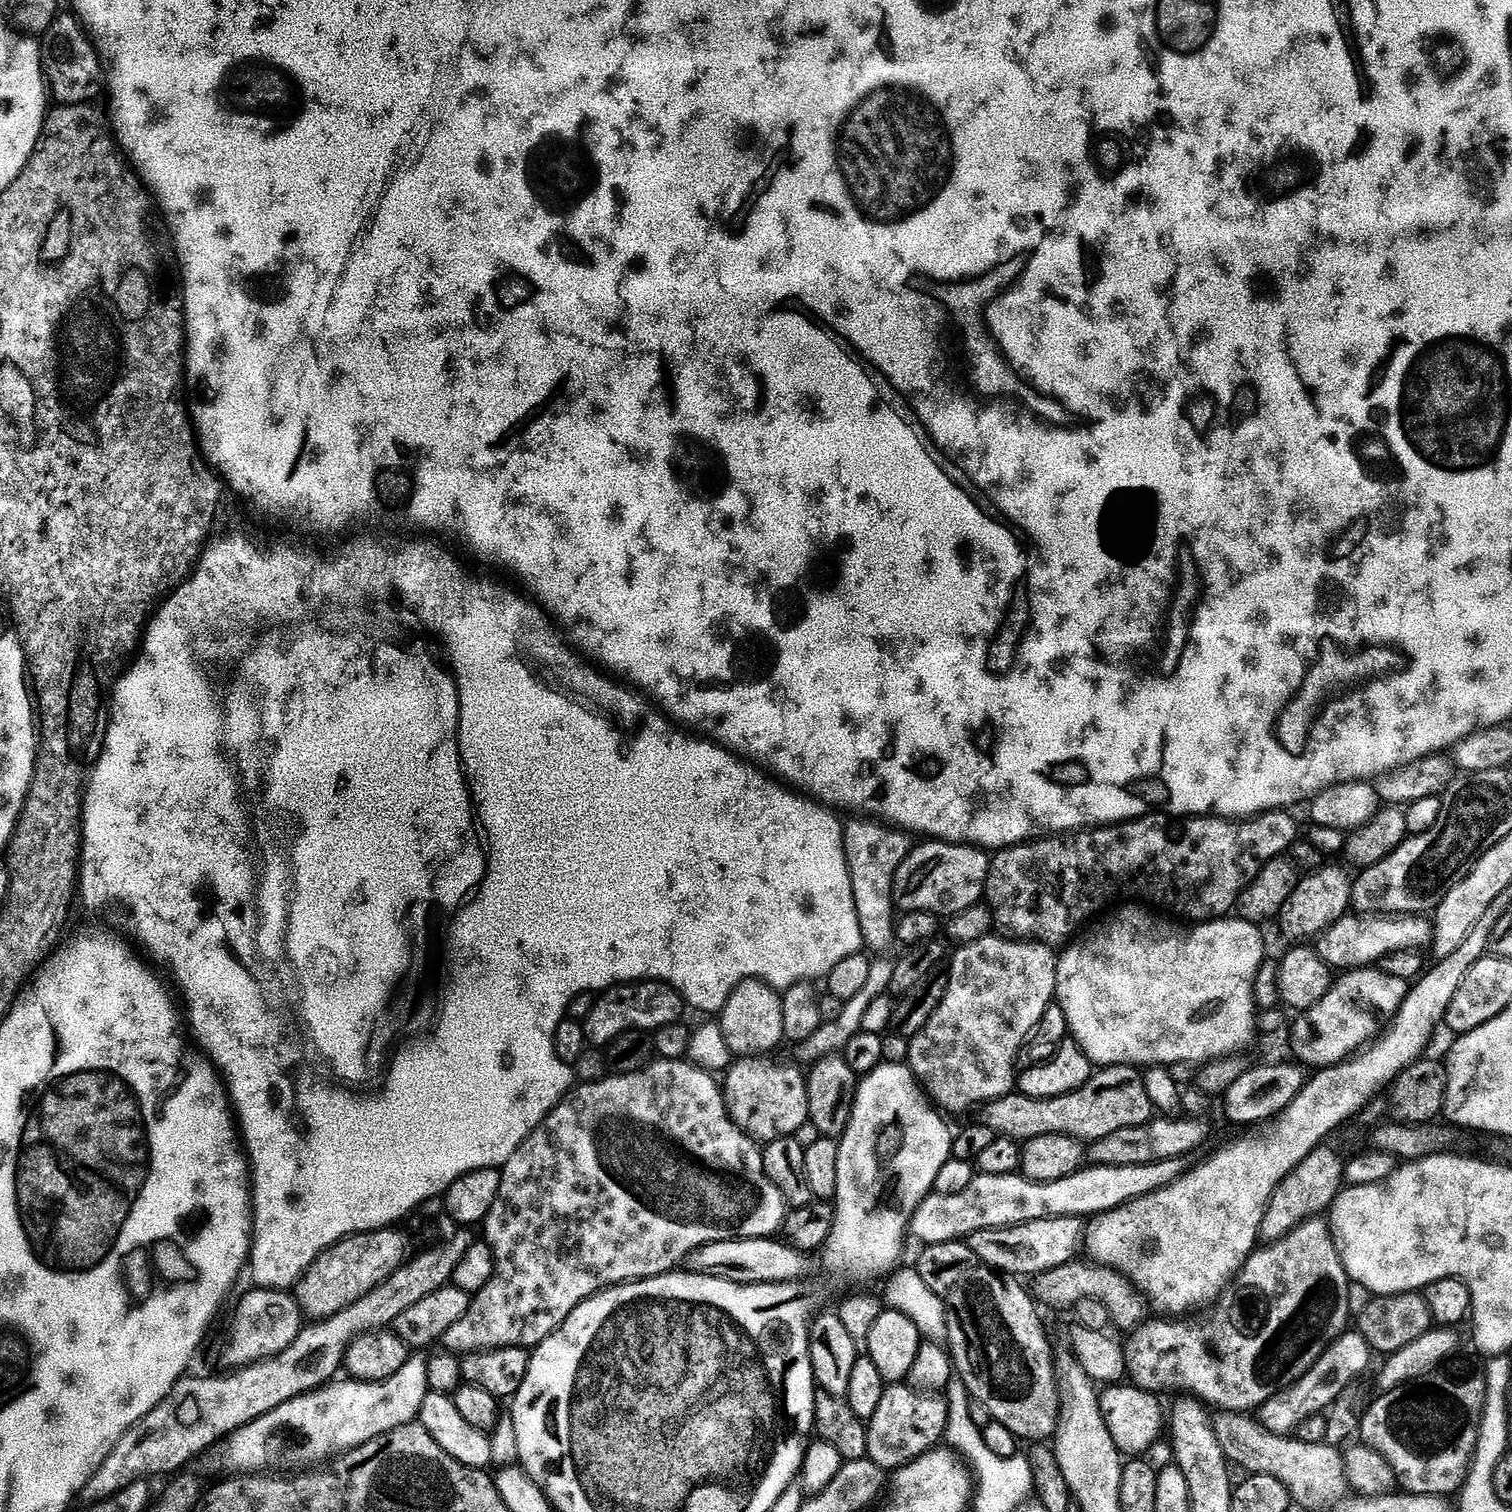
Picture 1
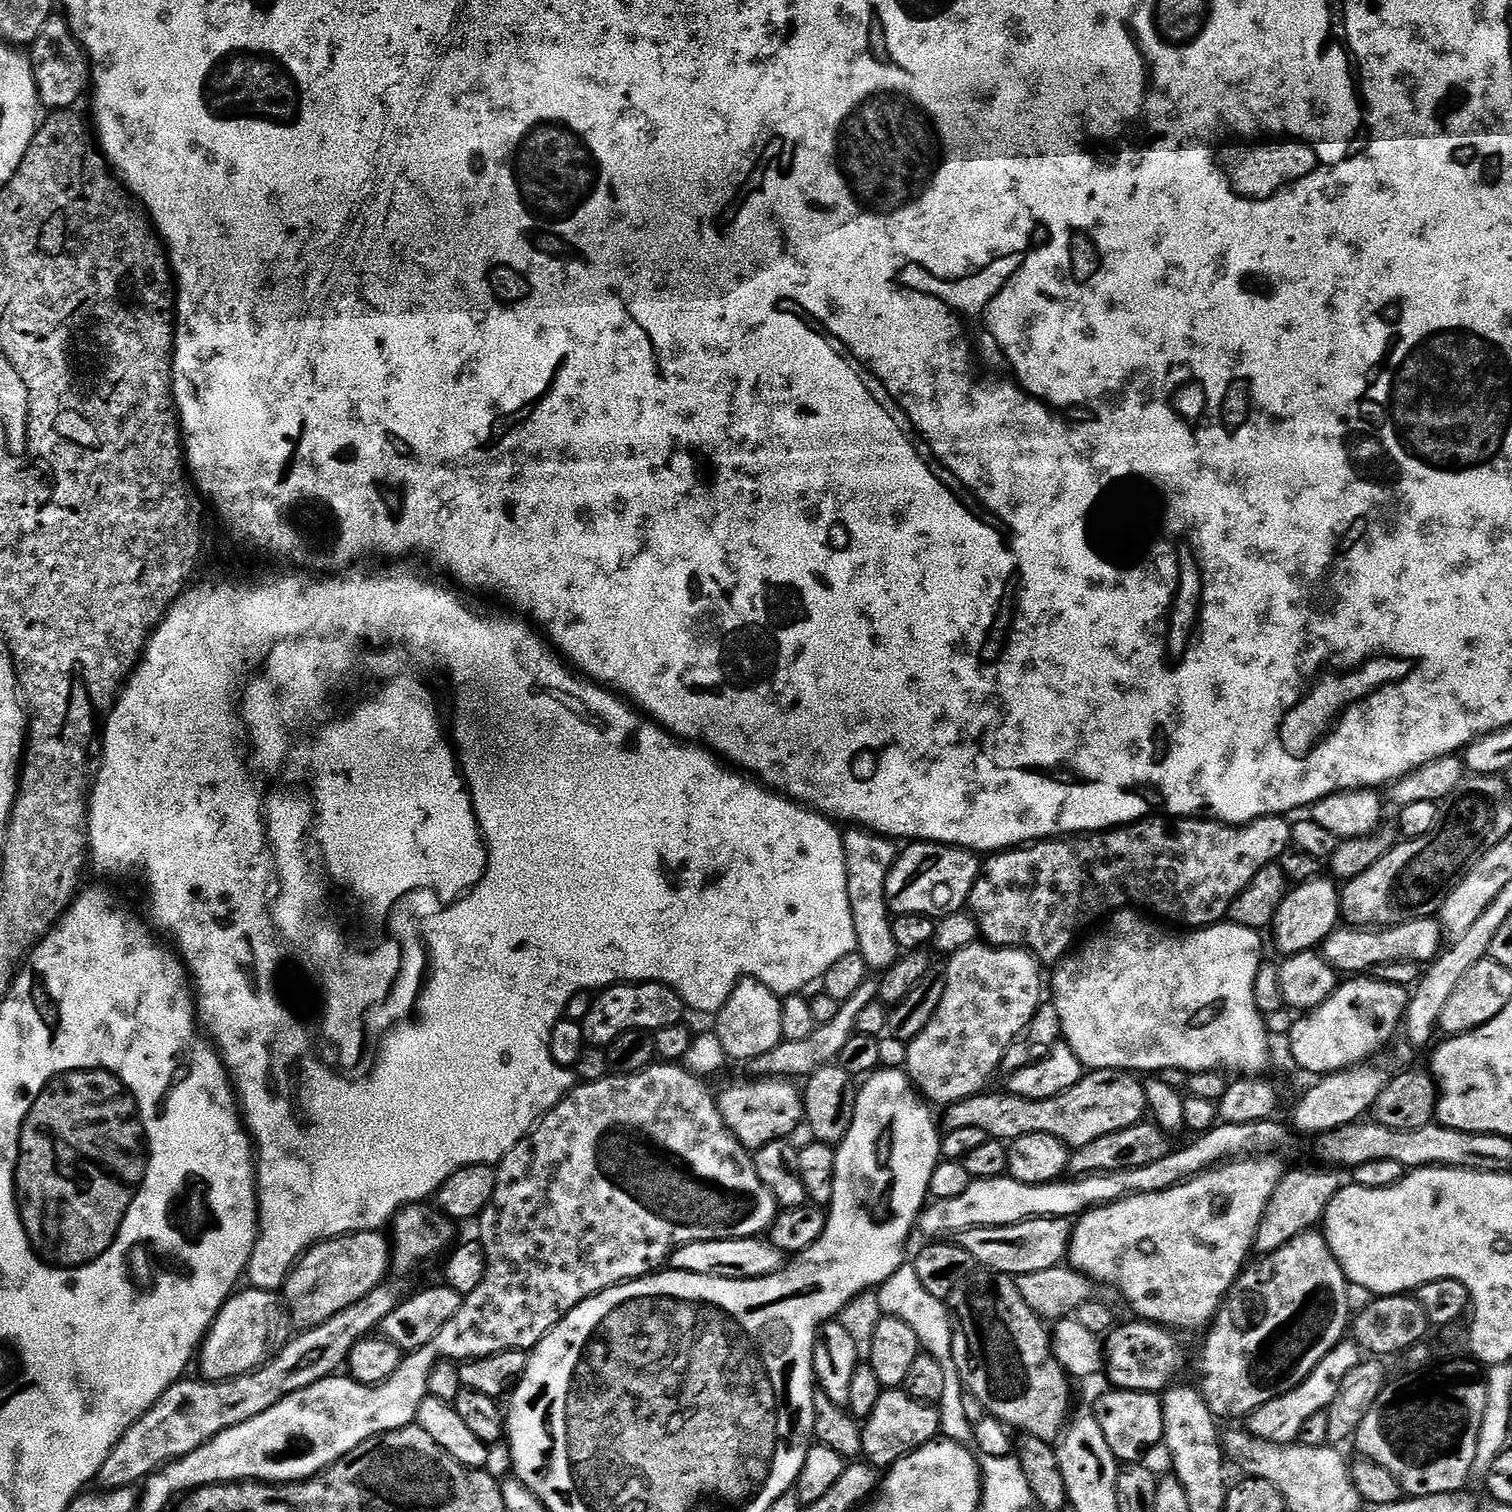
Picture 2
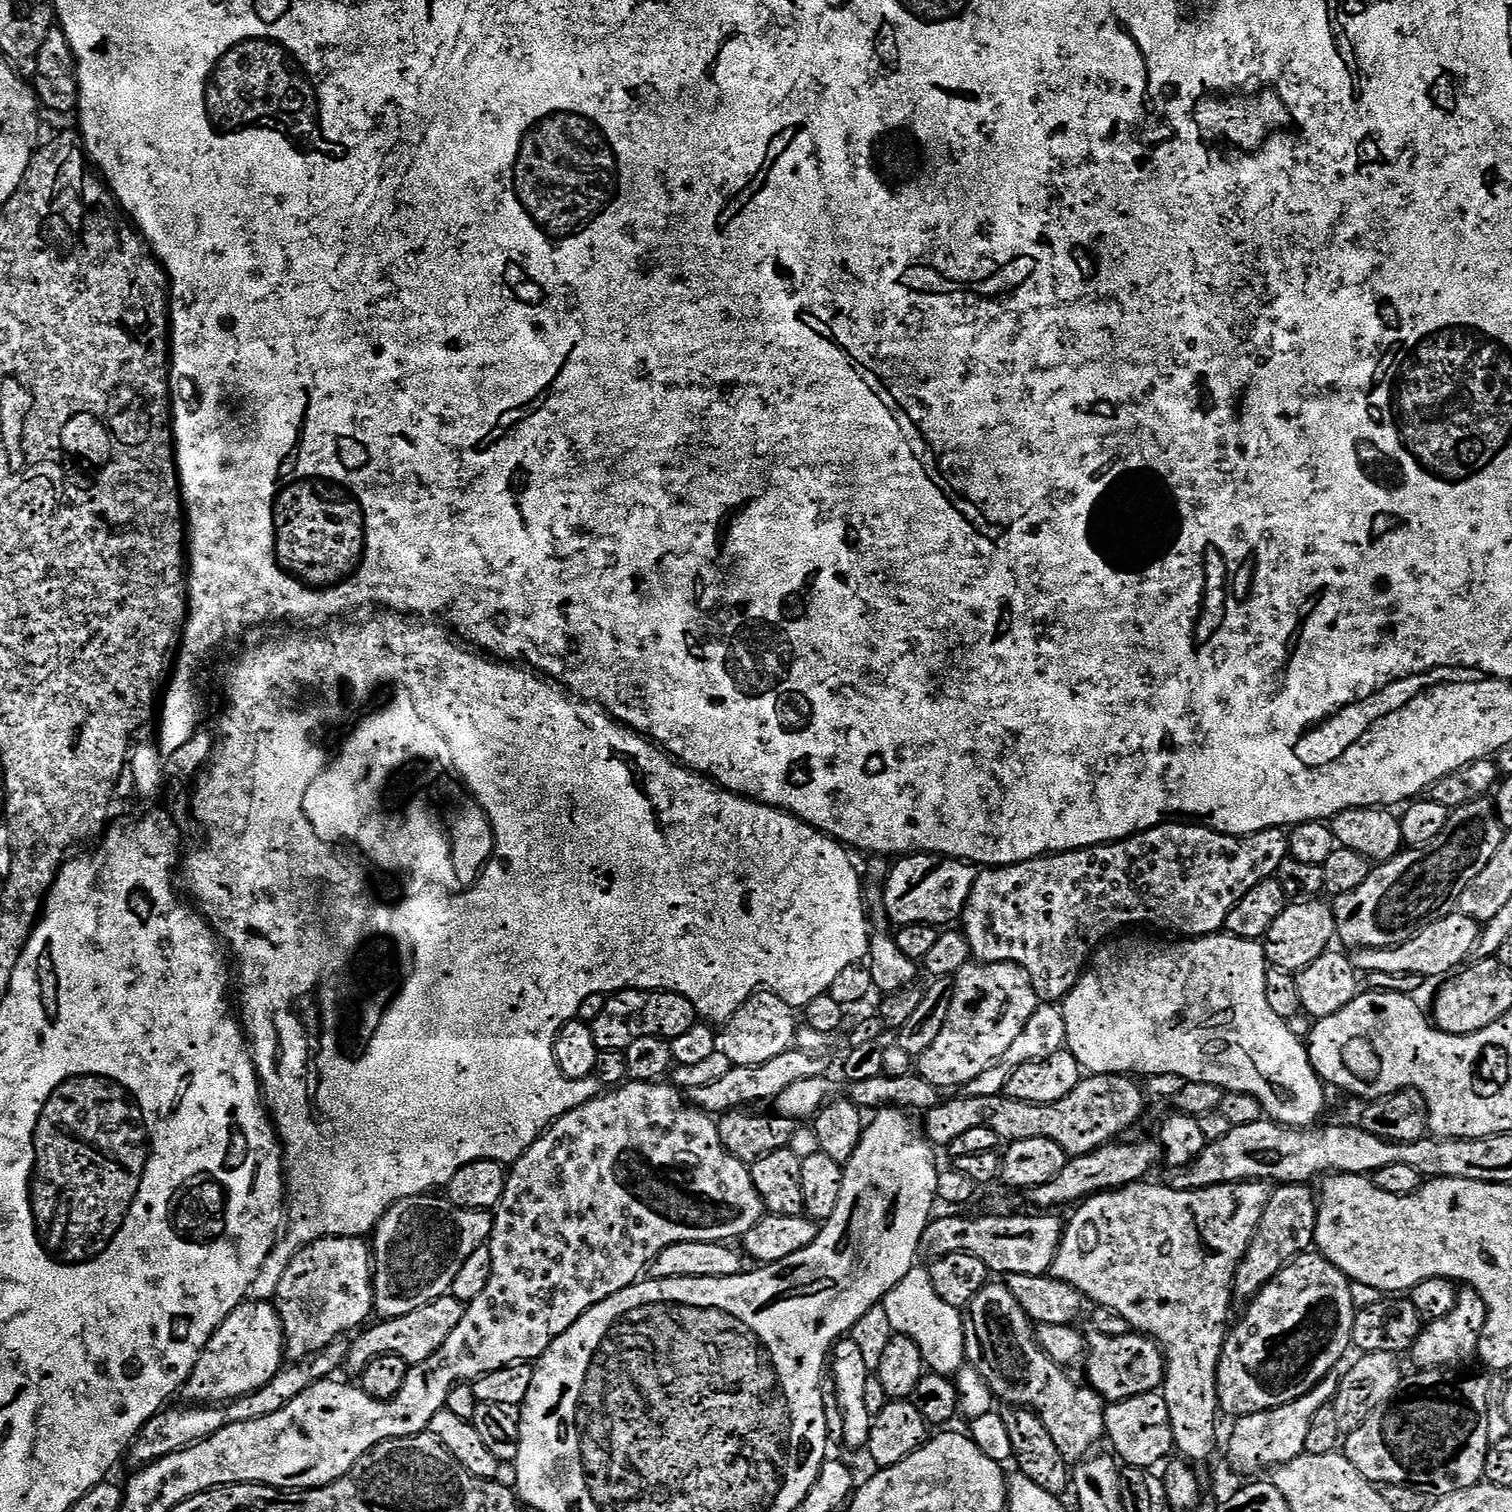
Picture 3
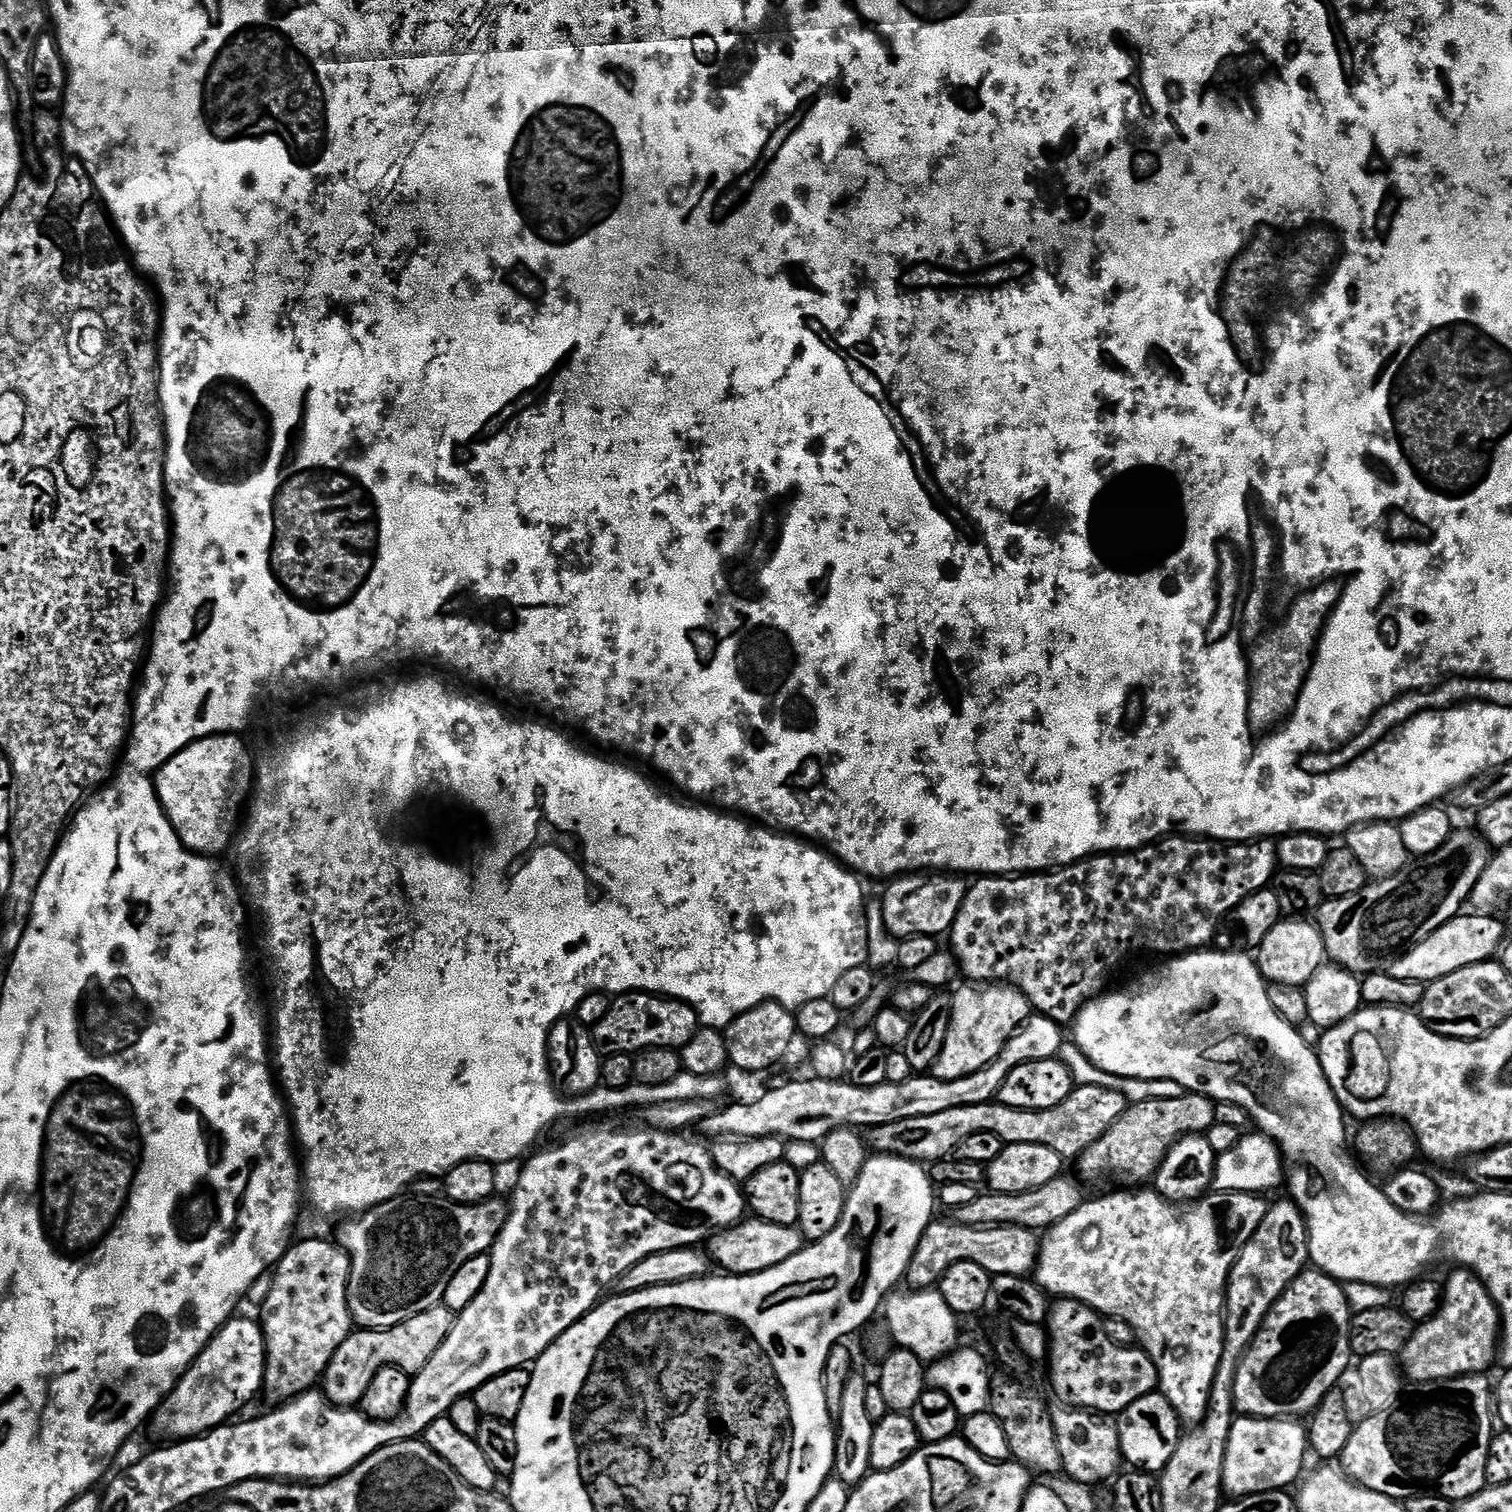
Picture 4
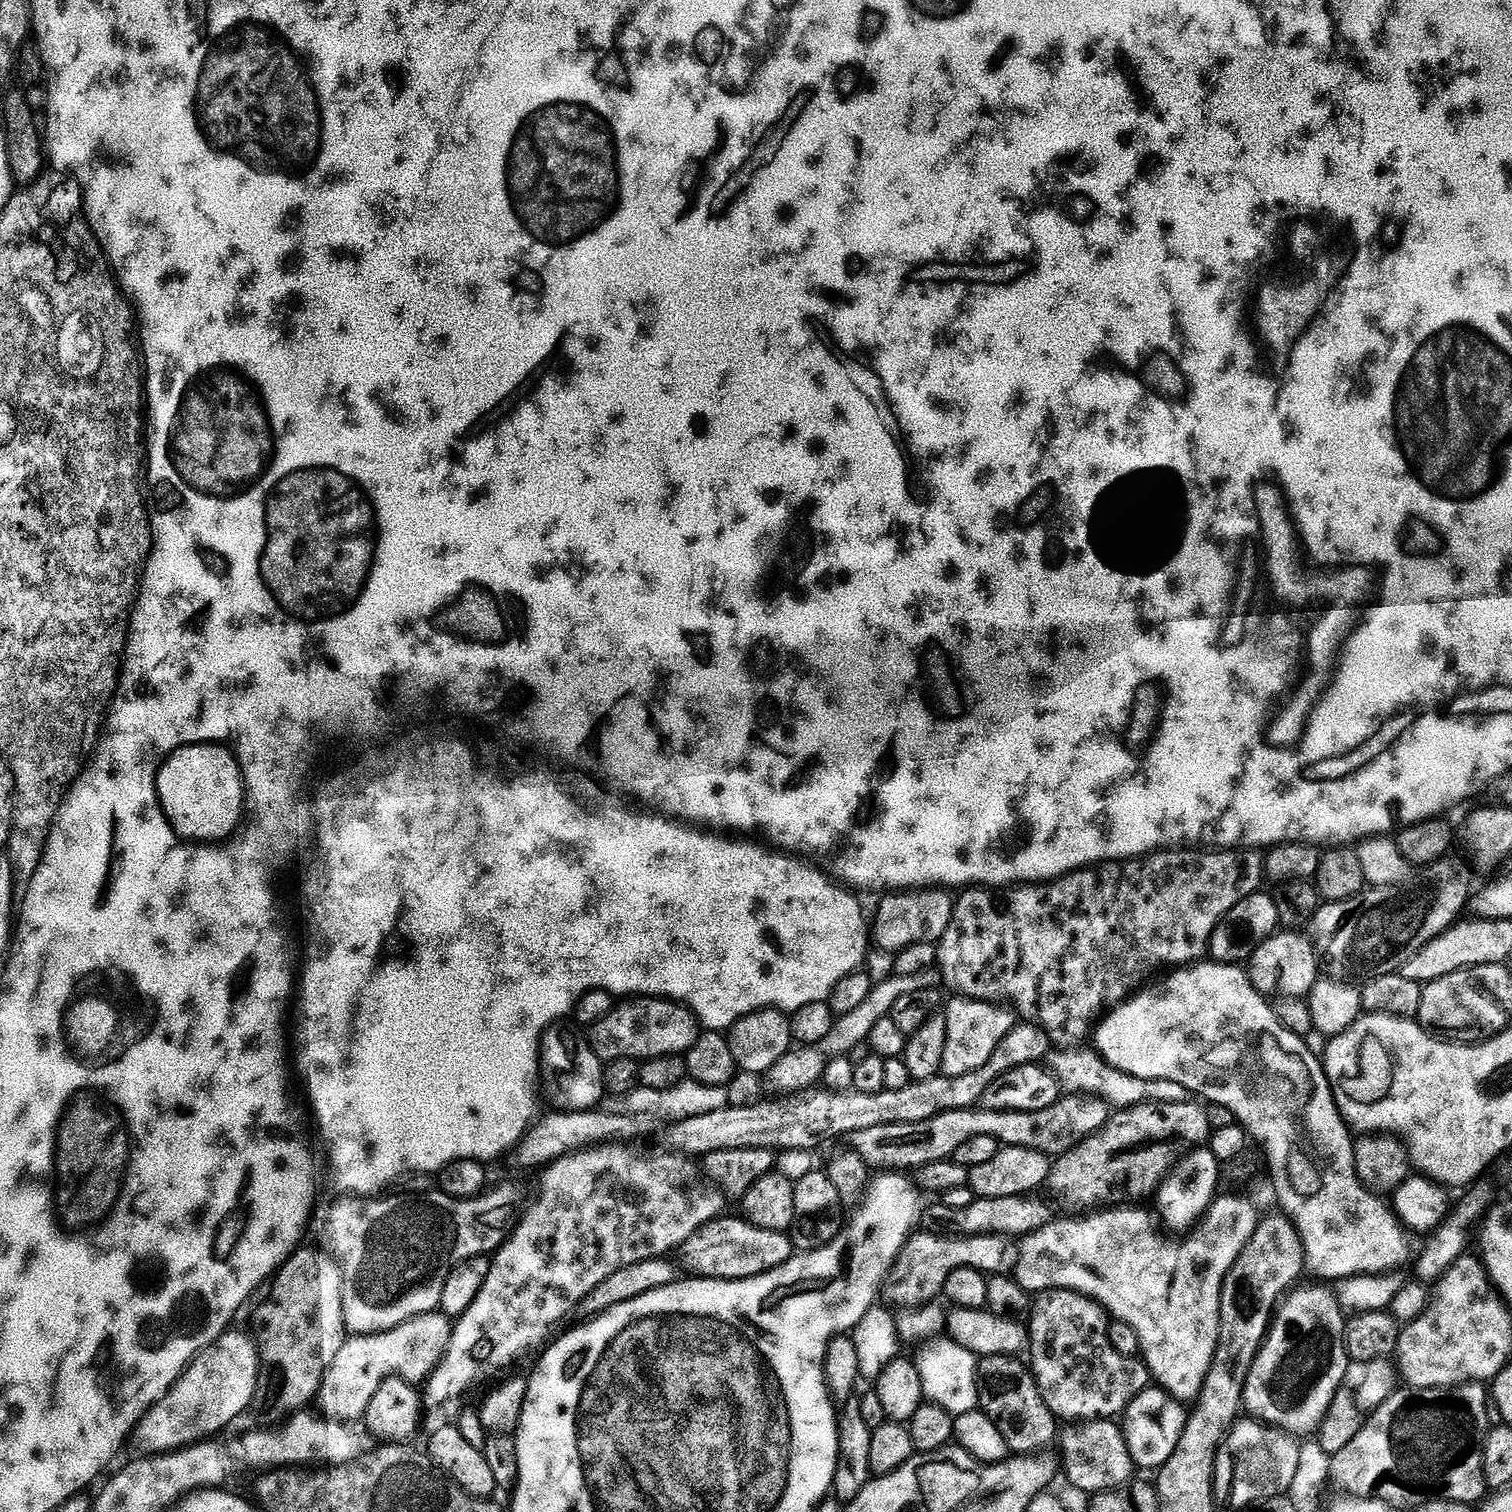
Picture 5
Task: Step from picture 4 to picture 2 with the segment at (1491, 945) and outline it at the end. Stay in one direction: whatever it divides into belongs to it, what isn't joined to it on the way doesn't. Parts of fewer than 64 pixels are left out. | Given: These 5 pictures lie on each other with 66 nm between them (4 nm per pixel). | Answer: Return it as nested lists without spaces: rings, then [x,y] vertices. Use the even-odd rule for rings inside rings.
[[[1421,918],[1397,924],[1383,930],[1357,930],[1352,926],[1340,926],[1328,936],[1322,945],[1322,956],[1340,974],[1368,974],[1379,964],[1396,964],[1399,960],[1426,960],[1432,962],[1440,956],[1445,929],[1436,918]]]

